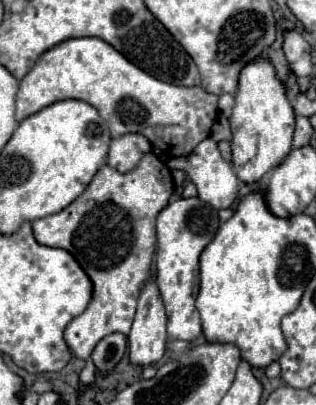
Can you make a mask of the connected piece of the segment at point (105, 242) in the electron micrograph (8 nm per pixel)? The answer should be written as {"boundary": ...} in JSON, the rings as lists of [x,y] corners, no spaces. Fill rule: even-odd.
{"boundary":[[[147,153],[139,165],[127,173],[119,173],[117,169],[103,165],[97,175],[93,177],[93,181],[89,183],[89,187],[63,211],[47,215],[43,219],[33,221],[33,233],[35,239],[41,245],[49,245],[49,247],[61,247],[67,249],[69,253],[75,255],[75,259],[81,263],[81,267],[87,271],[87,275],[93,281],[93,299],[89,303],[89,307],[75,317],[67,329],[65,329],[65,341],[71,349],[71,353],[75,357],[81,357],[87,361],[85,371],[79,377],[79,383],[83,387],[89,387],[95,381],[95,371],[93,371],[93,363],[91,363],[91,351],[93,347],[109,333],[123,333],[129,335],[133,317],[135,317],[135,307],[137,307],[137,297],[139,291],[143,287],[143,283],[149,277],[149,269],[151,269],[151,261],[153,261],[153,253],[155,253],[155,217],[157,213],[169,203],[171,195],[173,195],[173,177],[169,167],[153,153]]]}

